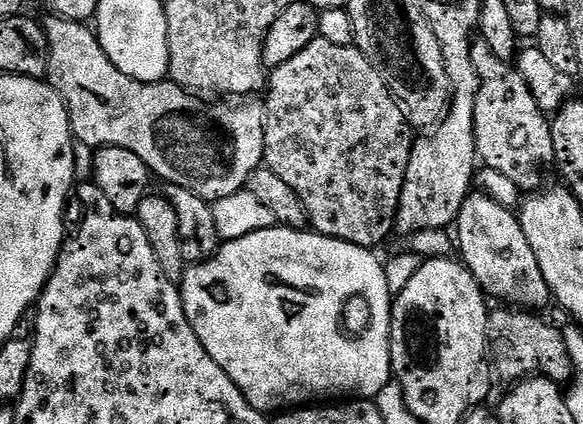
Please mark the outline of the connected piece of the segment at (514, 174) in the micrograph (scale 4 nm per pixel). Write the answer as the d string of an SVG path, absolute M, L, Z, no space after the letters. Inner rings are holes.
M478 39L471 50L471 62L475 62L477 77L481 79L481 85L475 98L475 136L477 142L477 155L480 163L485 164L493 172L498 172L510 184L516 184L521 190L537 190L542 187L541 171L545 164L554 163L553 139L551 130L553 129L550 117L535 102L535 94L527 86L527 82L522 78L521 73L510 61L499 58L487 46L487 42Z

